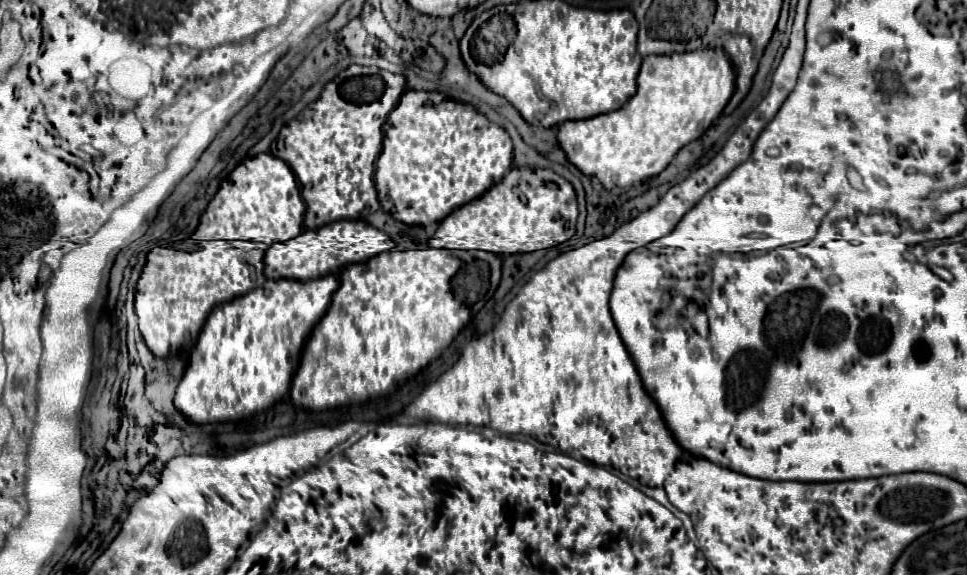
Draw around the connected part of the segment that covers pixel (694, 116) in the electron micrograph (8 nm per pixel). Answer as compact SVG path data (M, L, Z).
M721 48L677 56L645 56L637 94L615 112L559 126L559 148L585 176L595 176L605 190L627 188L661 174L673 156L697 140L717 120L733 96L735 72Z

